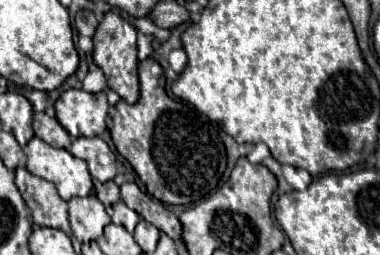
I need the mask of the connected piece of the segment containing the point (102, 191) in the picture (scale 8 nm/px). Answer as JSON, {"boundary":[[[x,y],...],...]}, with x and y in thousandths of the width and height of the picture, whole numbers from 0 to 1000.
{"boundary":[[[295,706],[289,714],[274,714],[274,722],[253,722],[247,761],[258,769],[258,784],[274,808],[289,808],[289,800],[300,800],[300,792],[316,784],[316,737]]]}

